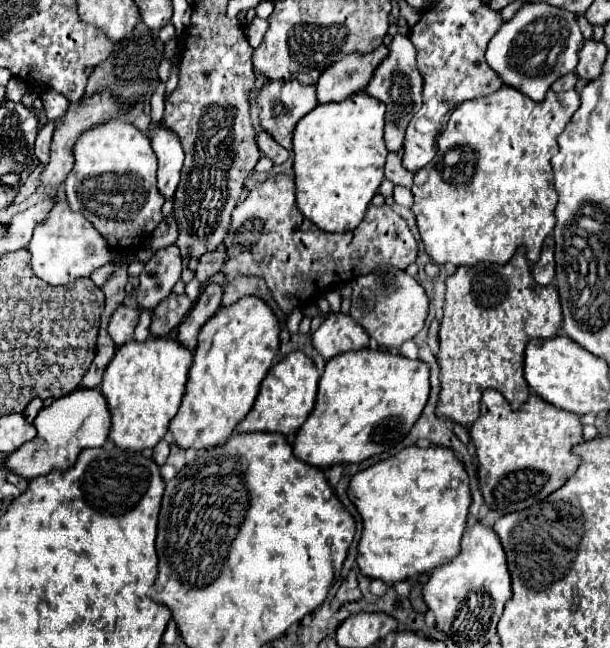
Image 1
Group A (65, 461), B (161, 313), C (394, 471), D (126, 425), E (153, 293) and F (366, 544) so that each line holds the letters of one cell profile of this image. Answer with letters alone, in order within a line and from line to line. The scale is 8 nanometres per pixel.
A
B
C F
D
E

